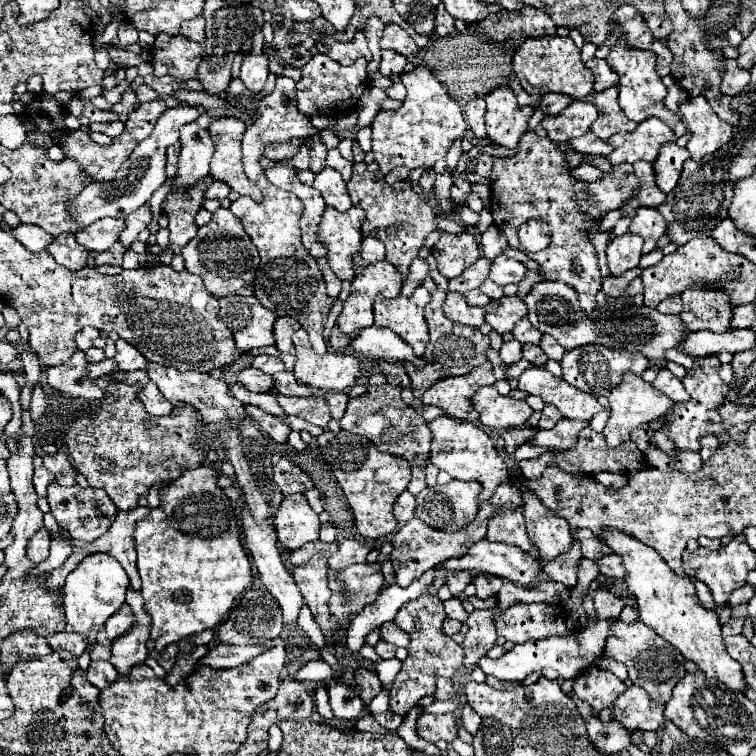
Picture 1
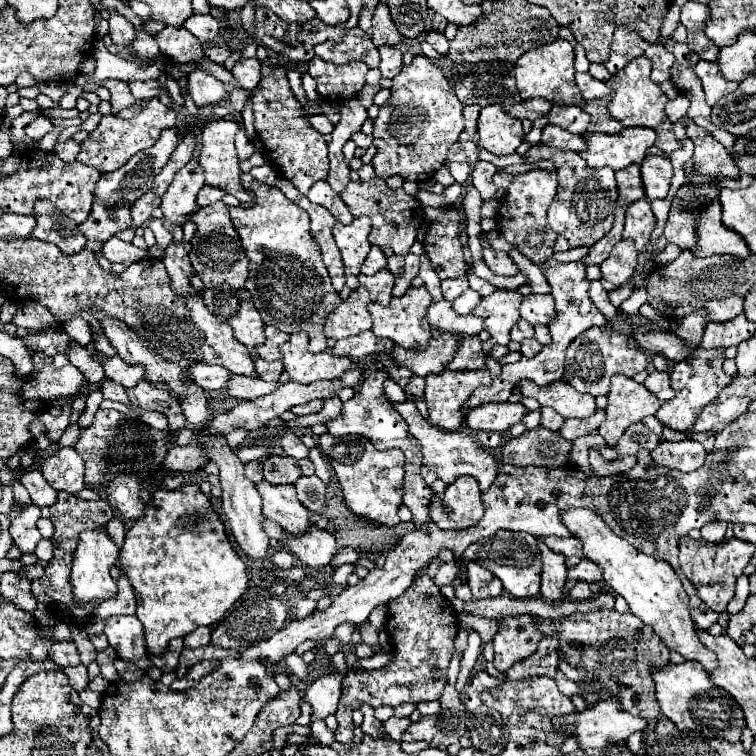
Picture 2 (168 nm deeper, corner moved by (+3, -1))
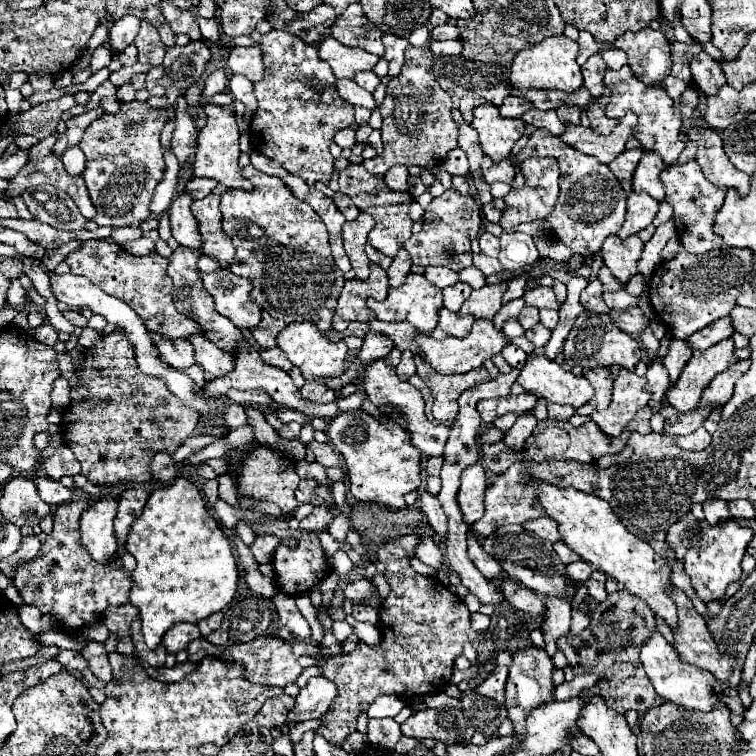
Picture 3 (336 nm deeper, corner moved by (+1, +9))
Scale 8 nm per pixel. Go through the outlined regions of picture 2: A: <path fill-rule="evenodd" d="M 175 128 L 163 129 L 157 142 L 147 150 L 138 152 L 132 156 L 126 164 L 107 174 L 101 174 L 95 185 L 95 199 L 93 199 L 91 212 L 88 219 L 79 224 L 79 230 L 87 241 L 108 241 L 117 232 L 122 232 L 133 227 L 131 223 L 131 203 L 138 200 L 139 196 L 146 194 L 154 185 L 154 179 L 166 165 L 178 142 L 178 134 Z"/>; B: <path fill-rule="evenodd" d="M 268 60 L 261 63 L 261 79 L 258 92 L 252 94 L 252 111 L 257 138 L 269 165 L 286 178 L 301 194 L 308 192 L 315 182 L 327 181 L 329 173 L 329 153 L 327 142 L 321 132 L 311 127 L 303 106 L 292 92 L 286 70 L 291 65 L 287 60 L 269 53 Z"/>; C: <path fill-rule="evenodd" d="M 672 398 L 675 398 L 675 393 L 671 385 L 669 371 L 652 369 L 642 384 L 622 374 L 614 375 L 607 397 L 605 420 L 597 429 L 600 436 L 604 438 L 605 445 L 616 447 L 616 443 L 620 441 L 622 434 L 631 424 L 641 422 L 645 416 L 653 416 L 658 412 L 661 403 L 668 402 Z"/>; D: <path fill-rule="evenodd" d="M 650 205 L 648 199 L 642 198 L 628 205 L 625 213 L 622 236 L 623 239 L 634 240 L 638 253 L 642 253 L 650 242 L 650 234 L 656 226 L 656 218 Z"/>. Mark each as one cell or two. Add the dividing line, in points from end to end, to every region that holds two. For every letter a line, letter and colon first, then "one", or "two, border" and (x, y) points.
A: two, border (95, 199), (97, 198), (107, 205), (122, 200), (130, 203)
B: one
C: two, border (643, 383), (651, 393), (660, 403)
D: one

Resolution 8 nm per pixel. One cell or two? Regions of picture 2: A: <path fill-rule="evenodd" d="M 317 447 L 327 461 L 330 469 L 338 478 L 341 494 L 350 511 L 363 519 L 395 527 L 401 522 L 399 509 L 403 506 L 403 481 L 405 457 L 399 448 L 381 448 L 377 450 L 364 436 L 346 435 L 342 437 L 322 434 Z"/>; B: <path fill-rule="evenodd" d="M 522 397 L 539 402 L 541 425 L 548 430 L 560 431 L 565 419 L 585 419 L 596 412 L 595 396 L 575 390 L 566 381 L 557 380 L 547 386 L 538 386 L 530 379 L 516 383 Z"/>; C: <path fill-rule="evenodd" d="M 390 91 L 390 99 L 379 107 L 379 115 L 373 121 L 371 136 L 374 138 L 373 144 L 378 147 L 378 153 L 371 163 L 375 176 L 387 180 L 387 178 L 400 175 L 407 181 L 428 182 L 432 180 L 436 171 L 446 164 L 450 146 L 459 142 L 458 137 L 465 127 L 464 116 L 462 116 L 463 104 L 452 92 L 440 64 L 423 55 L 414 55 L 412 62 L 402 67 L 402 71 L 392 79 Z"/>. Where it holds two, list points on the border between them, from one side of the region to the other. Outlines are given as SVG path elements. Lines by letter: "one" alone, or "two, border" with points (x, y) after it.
A: one
B: two, border (541, 407), (548, 406), (553, 408), (564, 419)
C: one

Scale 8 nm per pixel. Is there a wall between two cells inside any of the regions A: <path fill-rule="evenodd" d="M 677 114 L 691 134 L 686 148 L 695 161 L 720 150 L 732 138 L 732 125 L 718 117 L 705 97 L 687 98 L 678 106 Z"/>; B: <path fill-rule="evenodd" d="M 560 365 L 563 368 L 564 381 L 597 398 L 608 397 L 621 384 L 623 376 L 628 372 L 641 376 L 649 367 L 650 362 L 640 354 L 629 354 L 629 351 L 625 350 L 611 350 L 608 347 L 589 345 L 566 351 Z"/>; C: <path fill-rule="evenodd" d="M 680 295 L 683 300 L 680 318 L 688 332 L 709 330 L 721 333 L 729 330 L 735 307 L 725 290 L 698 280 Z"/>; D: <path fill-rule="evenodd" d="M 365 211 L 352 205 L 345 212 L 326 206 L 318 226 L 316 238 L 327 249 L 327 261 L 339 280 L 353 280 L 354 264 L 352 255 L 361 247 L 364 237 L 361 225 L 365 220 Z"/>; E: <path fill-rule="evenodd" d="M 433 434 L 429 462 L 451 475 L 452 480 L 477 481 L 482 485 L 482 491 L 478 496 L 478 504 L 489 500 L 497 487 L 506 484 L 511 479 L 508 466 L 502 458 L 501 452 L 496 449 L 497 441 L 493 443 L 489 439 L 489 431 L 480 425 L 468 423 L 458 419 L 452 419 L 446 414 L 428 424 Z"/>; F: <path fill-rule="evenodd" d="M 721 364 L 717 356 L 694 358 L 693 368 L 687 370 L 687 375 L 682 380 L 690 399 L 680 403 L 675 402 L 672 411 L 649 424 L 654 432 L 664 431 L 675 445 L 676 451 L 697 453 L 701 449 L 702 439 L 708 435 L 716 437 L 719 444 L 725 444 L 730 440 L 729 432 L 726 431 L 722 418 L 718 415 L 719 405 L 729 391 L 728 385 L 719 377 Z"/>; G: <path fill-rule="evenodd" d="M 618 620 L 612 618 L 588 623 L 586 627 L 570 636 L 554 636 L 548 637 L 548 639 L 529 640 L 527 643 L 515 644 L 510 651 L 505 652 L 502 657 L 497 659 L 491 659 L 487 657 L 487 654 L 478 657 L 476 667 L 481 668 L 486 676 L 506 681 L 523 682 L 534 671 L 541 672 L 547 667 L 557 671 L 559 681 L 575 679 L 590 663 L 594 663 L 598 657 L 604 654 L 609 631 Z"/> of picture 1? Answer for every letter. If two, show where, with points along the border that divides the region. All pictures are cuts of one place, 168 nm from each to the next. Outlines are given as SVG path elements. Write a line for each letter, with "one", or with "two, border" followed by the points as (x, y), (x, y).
A: one
B: one
C: one
D: one
E: one
F: one
G: one

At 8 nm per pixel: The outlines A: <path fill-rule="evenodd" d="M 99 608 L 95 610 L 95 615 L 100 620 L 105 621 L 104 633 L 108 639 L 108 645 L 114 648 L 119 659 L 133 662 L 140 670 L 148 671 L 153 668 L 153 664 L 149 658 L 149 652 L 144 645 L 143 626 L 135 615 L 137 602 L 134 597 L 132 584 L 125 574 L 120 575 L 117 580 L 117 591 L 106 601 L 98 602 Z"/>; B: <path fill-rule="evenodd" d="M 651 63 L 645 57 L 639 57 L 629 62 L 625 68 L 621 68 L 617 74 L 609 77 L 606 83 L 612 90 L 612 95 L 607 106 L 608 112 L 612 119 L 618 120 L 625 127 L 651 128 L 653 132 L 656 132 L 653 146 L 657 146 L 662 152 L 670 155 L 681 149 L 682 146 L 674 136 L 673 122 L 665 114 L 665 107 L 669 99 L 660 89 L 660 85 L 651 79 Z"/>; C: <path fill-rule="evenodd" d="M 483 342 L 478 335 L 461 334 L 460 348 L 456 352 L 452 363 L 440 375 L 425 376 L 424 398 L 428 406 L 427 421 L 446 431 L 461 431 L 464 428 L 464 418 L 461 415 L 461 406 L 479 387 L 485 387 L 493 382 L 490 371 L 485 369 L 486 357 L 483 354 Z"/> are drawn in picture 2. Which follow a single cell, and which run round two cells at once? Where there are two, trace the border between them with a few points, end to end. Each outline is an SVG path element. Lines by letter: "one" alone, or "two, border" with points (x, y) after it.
A: two, border (134, 615), (114, 615), (105, 621)
B: one
C: two, border (447, 369), (466, 369), (484, 369)

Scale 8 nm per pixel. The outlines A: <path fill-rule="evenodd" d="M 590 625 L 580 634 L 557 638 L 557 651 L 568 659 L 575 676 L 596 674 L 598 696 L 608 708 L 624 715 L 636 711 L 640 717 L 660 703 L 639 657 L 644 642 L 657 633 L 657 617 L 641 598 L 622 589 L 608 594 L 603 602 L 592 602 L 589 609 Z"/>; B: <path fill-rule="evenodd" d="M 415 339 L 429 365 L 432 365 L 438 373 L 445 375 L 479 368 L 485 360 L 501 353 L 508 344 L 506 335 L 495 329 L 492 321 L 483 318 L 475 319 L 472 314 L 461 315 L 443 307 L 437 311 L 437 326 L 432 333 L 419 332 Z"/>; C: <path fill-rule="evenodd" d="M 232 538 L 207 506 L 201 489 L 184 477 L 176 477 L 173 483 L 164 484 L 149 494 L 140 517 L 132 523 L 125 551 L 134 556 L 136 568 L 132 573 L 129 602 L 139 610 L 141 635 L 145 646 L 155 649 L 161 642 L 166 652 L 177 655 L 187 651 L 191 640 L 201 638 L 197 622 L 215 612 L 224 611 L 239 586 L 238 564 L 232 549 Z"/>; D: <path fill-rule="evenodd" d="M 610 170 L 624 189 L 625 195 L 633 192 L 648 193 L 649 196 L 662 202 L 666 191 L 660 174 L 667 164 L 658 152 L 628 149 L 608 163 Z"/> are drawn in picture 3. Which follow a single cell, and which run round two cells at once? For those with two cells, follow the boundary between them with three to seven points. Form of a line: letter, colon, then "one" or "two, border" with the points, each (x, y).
A: one
B: two, border (475, 319), (468, 332), (460, 337), (452, 335), (436, 338), (430, 335)
C: two, border (196, 624), (177, 622), (166, 631), (161, 637), (161, 641)
D: two, border (643, 151), (632, 175), (631, 187), (633, 190)

